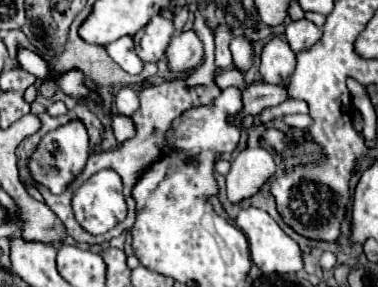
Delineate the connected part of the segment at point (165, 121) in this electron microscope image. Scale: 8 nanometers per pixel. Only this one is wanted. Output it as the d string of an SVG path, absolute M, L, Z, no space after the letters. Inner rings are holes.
M196 17L196 21L194 21L192 27L194 27L194 31L200 35L200 39L202 39L202 43L204 43L204 49L206 49L204 63L202 63L198 69L194 69L186 79L166 81L166 83L162 83L162 85L148 85L148 87L144 87L144 89L140 91L140 107L138 107L138 111L132 115L132 121L136 123L136 135L134 135L132 139L128 139L128 143L118 145L118 149L92 153L92 155L88 157L88 163L86 163L84 171L68 185L68 189L66 189L62 195L52 195L44 185L36 185L36 189L38 189L38 191L42 193L42 197L44 197L44 203L48 203L48 207L50 207L52 211L56 211L56 215L58 215L60 219L64 219L64 225L66 225L66 229L68 229L68 235L74 235L74 241L76 241L76 243L88 243L88 245L104 243L104 241L108 241L110 237L114 237L114 235L119 236L124 231L129 231L133 227L136 220L136 203L134 199L130 197L130 189L132 189L134 183L138 181L140 173L142 173L150 163L154 163L164 151L168 151L168 149L164 147L164 135L166 135L168 127L172 125L172 121L174 121L176 117L182 115L182 111L186 111L186 109L190 109L190 107L198 107L198 105L210 105L212 99L220 95L220 89L214 85L214 35L212 35L212 31L206 27L206 23L202 21L202 17ZM98 169L114 169L114 171L120 175L123 183L123 194L126 203L128 203L126 219L117 224L116 227L114 227L110 233L106 233L106 235L90 235L90 233L86 233L86 231L76 223L74 213L72 213L72 207L70 207L70 199L72 199L72 195L76 193L76 189L78 189L88 177L92 177Z

